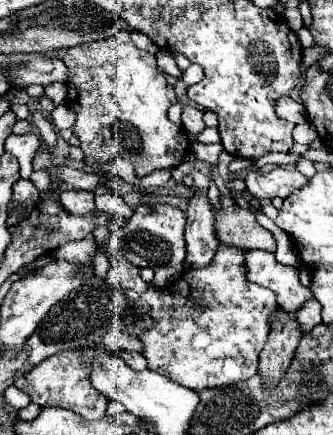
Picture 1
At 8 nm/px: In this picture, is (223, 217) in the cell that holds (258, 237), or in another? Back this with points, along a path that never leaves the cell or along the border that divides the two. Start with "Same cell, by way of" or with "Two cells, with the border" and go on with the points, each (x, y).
Same cell, by way of (239, 232)

